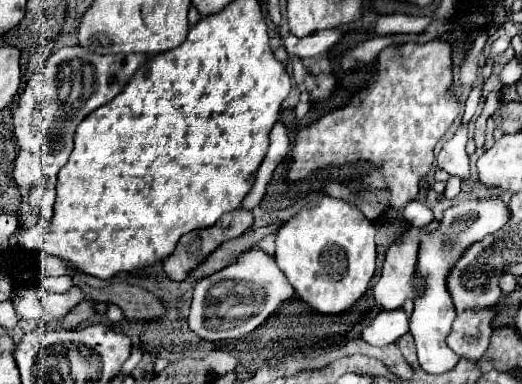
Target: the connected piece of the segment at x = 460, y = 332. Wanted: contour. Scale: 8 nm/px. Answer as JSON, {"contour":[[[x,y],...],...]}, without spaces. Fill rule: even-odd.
{"contour":[[[493,307],[459,313],[451,325],[451,333],[447,335],[447,345],[461,357],[479,359],[489,345],[493,315]]]}

